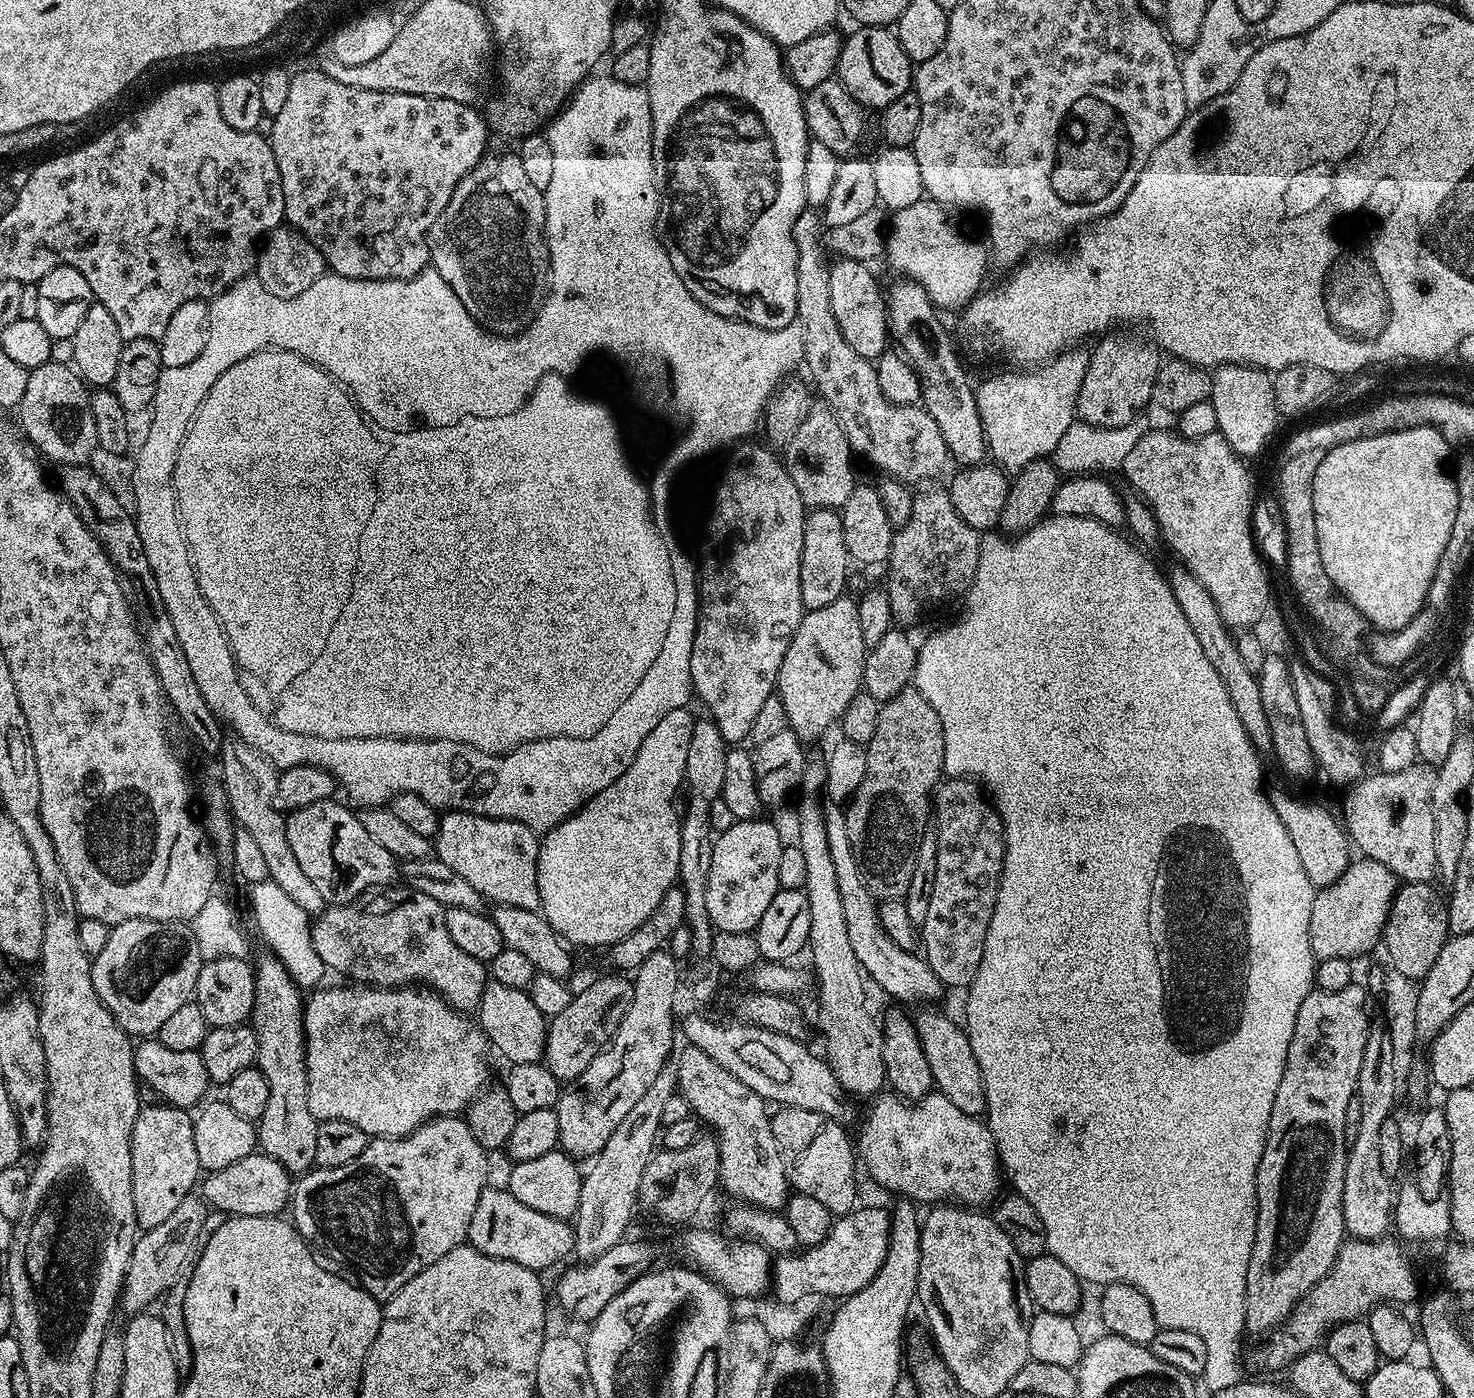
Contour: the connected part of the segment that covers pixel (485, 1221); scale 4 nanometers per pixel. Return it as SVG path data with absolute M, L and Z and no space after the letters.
M484 1187L478 1198L478 1206L474 1206L474 1218L470 1218L467 1239L471 1247L490 1258L518 1262L518 1266L526 1266L538 1273L573 1255L576 1236L568 1220L538 1214L538 1210L530 1210L530 1206L518 1202L507 1187L492 1187Z

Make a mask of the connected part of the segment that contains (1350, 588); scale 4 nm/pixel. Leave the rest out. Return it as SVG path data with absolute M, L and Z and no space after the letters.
M1417 427L1417 428L1404 428L1402 430L1393 432L1382 432L1378 433L1376 436L1362 436L1357 440L1346 442L1345 444L1335 446L1334 449L1329 450L1329 452L1323 453L1320 458L1320 465L1318 470L1314 474L1314 486L1312 487L1312 501L1314 502L1314 522L1316 523L1316 529L1318 530L1318 548L1322 554L1322 565L1325 567L1326 574L1329 575L1330 582L1333 583L1335 591L1340 593L1352 603L1358 611L1364 616L1367 623L1371 625L1374 629L1381 628L1379 631L1384 634L1395 634L1404 627L1407 626L1411 620L1415 620L1417 616L1421 615L1425 611L1424 604L1429 599L1429 592L1431 590L1431 582L1435 576L1435 571L1438 570L1439 560L1442 558L1443 551L1446 550L1446 544L1450 539L1451 530L1455 522L1455 515L1458 514L1458 490L1456 488L1456 482L1451 471L1444 469L1444 459L1448 456L1448 451L1450 451L1450 445L1447 440L1437 428L1433 427Z

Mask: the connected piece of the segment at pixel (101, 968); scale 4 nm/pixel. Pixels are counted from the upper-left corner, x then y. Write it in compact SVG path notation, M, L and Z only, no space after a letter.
M127 920L112 928L102 954L93 959L92 981L98 998L129 1037L152 1038L159 1033L162 1022L178 1010L178 1006L193 999L201 963L191 927L171 920Z

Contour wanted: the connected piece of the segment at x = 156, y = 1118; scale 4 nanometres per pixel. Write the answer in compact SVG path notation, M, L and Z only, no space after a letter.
M163 1102L152 1107L141 1107L132 1131L132 1193L137 1229L162 1226L162 1222L166 1222L166 1218L174 1214L174 1209L182 1202L182 1198L193 1195L195 1188L192 1187L195 1184L197 1187L202 1176L198 1149L194 1147L193 1123L193 1117L183 1108L174 1108Z

